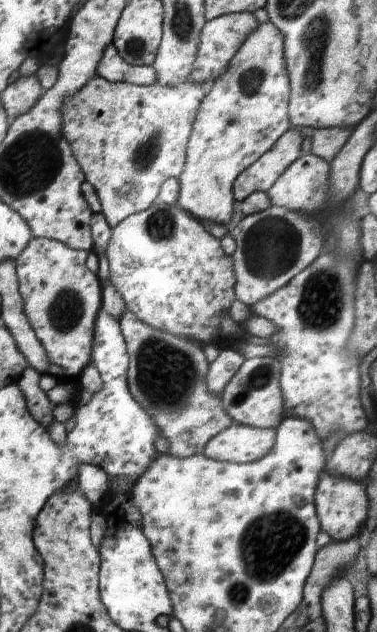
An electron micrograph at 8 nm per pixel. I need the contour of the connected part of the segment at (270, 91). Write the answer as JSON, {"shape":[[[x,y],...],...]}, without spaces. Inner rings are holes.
{"shape":[[[270,21],[259,26],[244,40],[229,63],[227,71],[215,79],[199,107],[194,131],[187,143],[186,169],[177,178],[180,193],[177,205],[208,223],[219,223],[224,227],[234,215],[234,183],[237,175],[252,165],[268,151],[276,140],[290,127],[288,121],[288,98],[290,91],[287,71],[284,67],[283,39],[280,31]]]}

